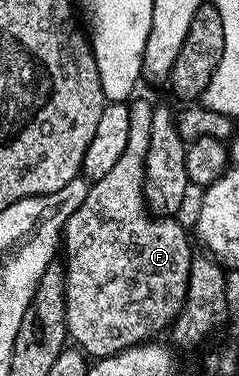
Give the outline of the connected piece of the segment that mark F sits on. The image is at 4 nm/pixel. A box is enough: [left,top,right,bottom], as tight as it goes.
[61,97,193,360]

